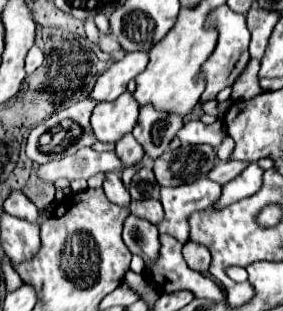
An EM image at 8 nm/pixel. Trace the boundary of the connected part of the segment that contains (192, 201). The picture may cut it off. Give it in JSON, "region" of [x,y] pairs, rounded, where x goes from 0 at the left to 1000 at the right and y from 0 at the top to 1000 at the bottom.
{"region":[[[739,572],[618,601],[565,605],[565,650],[583,669],[583,707],[562,720],[569,752],[604,752],[633,778],[668,772],[668,688],[760,656],[781,630],[781,598]]]}

